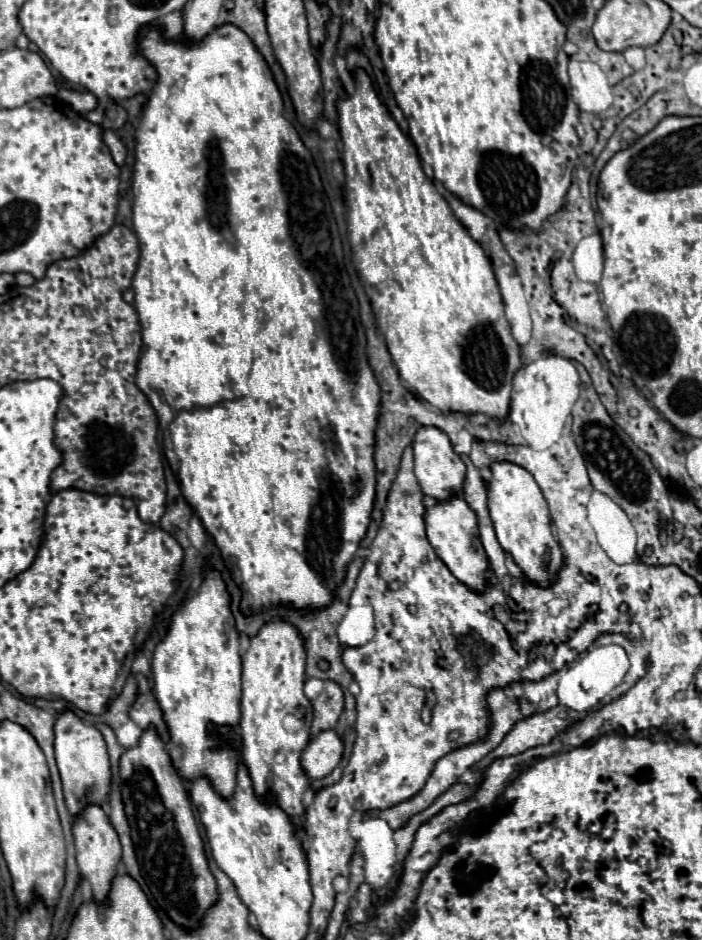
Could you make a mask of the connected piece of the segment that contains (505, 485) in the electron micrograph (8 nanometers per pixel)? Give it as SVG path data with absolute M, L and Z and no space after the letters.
M496 462L490 466L492 480L488 486L488 508L496 528L496 536L504 552L508 552L514 562L522 568L526 578L542 588L550 586L562 568L562 550L556 542L550 528L550 512L548 504L542 496L532 474L510 462Z

